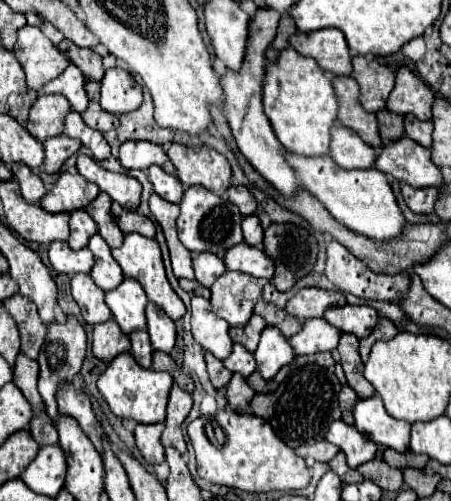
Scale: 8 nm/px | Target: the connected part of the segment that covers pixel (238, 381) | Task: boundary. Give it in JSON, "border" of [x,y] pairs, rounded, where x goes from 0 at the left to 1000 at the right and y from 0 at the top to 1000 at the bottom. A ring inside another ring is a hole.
{"border":[[[528,745],[514,749],[506,772],[501,772],[501,792],[506,792],[506,808],[528,820],[528,824],[550,824],[554,816],[554,800],[568,788],[568,780],[545,764],[545,756]]]}

